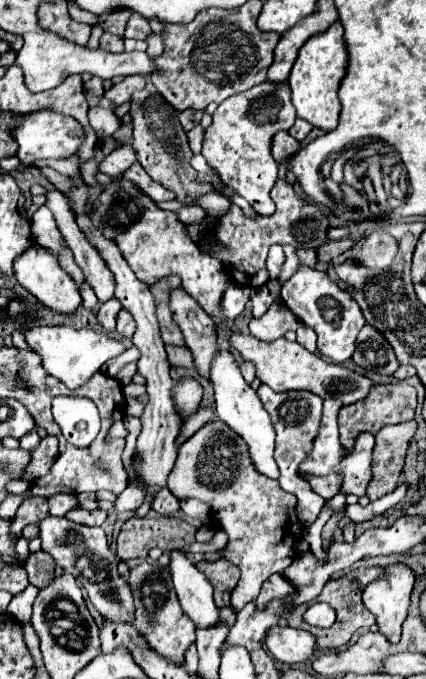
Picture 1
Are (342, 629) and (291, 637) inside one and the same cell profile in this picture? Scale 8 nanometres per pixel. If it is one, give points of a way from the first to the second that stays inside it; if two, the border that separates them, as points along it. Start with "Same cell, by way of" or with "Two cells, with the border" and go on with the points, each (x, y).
Two cells, with the border (286, 625), (310, 632), (313, 636), (316, 636), (318, 642), (318, 650)

